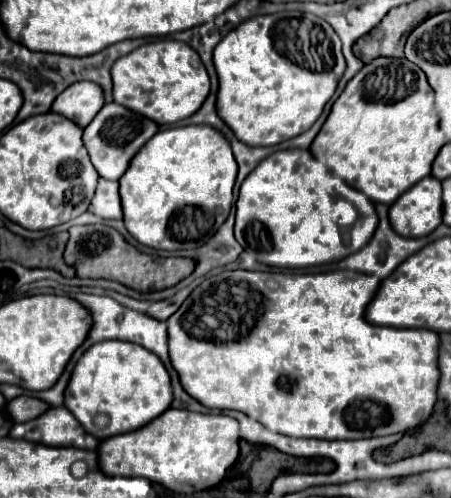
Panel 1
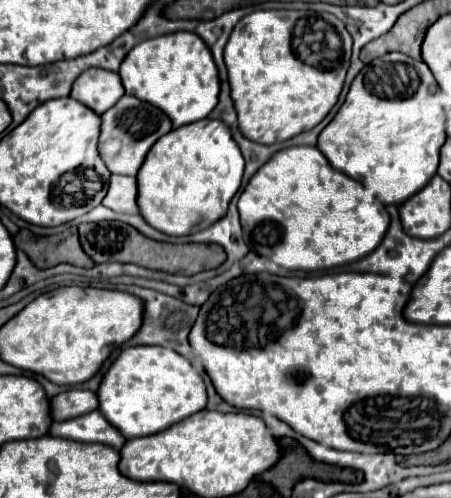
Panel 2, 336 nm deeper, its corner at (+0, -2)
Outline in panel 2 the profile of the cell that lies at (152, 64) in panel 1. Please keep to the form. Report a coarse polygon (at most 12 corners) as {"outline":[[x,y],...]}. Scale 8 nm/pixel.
{"outline":[[195,33],[135,45],[119,69],[127,95],[175,127],[205,119],[219,77]]}

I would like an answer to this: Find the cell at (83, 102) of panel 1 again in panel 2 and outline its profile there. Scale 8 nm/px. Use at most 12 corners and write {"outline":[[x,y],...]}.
{"outline":[[89,69],[71,97],[103,115],[125,91],[117,73]]}

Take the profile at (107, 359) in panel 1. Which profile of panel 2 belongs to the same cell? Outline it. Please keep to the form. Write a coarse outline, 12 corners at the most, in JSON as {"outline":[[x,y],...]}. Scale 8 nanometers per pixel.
{"outline":[[125,347],[99,411],[125,439],[201,411],[205,383],[169,347]]}

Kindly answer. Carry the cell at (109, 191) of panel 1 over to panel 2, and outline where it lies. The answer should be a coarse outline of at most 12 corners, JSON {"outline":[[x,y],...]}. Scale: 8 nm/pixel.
{"outline":[[111,173],[103,205],[137,213],[136,175]]}

